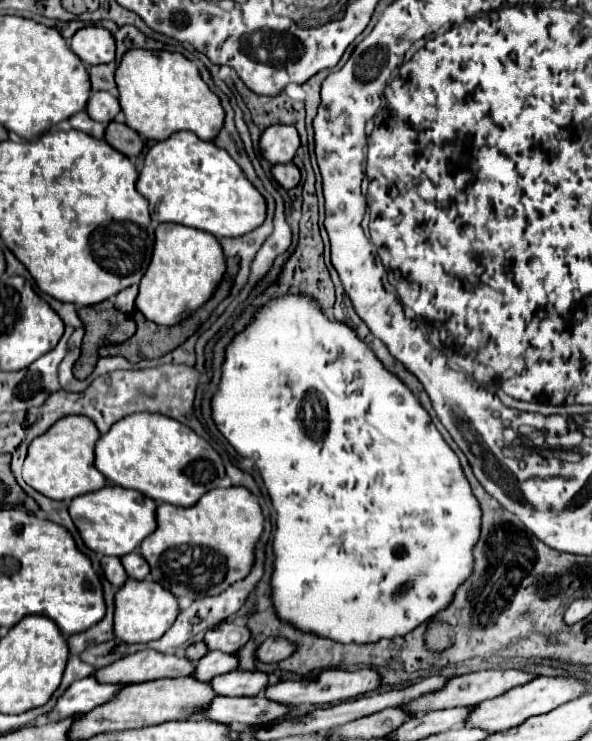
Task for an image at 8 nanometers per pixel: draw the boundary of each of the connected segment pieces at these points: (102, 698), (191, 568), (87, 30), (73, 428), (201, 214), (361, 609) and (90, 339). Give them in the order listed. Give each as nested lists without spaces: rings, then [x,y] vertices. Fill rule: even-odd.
[[[95,676],[77,680],[77,684],[71,684],[69,690],[59,698],[53,712],[49,712],[49,720],[63,720],[103,706],[113,696],[117,696],[125,686],[127,684],[103,684]]]
[[[243,486],[217,488],[205,494],[191,508],[177,508],[173,504],[159,504],[157,508],[157,530],[143,540],[141,554],[151,566],[151,578],[163,588],[173,592],[177,598],[189,596],[191,600],[215,596],[225,592],[237,580],[243,580],[255,562],[255,544],[263,534],[263,510],[257,502],[257,496]]]
[[[85,26],[73,36],[71,50],[87,64],[109,64],[115,60],[115,38],[101,26]]]
[[[87,416],[61,418],[49,432],[37,436],[27,452],[23,464],[23,480],[53,500],[73,500],[75,496],[95,492],[107,484],[105,476],[95,468],[93,446],[101,438],[97,426]]]
[[[177,132],[171,138],[157,142],[145,158],[145,166],[139,174],[137,190],[147,196],[151,202],[151,218],[155,224],[161,222],[175,222],[183,226],[193,226],[213,234],[215,238],[237,238],[243,234],[253,232],[265,222],[267,204],[261,192],[249,182],[241,166],[225,152],[217,148],[213,142],[205,142],[193,132]]]
[[[291,294],[277,298],[273,304],[267,304],[263,310],[259,310],[255,322],[229,344],[223,364],[223,378],[217,394],[211,400],[211,410],[217,428],[233,444],[233,448],[245,458],[255,458],[255,468],[261,472],[275,504],[277,528],[273,546],[277,560],[271,586],[273,604],[281,620],[341,644],[367,644],[377,642],[379,638],[405,636],[415,626],[431,620],[441,608],[445,608],[451,602],[457,586],[471,574],[473,547],[481,530],[481,508],[461,470],[459,458],[441,438],[429,414],[421,408],[419,400],[405,388],[405,384],[383,368],[373,350],[363,344],[349,326],[327,318],[317,302],[309,296]],[[439,480],[443,482],[443,492],[435,492],[435,482]]]
[[[109,300],[97,306],[83,306],[77,310],[77,314],[85,326],[85,338],[81,358],[73,366],[73,374],[75,378],[85,380],[95,370],[95,364],[99,360],[97,350],[111,342],[129,340],[131,334],[135,334],[137,326],[133,316],[119,312]]]

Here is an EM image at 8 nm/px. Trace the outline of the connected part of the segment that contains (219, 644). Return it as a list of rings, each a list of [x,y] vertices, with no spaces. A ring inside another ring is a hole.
[[[221,622],[219,626],[211,628],[205,634],[205,642],[209,650],[221,650],[221,652],[237,652],[247,644],[251,638],[251,630],[245,622]]]

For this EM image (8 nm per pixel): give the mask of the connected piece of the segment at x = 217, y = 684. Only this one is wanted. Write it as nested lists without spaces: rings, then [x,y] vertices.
[[[235,670],[215,676],[211,686],[221,696],[257,696],[269,686],[269,674],[261,670]]]

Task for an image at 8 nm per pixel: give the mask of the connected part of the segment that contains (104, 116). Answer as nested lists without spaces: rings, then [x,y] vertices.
[[[93,92],[93,96],[87,102],[87,112],[93,120],[101,122],[101,124],[109,124],[117,118],[117,114],[121,112],[119,100],[109,94],[109,92]]]

